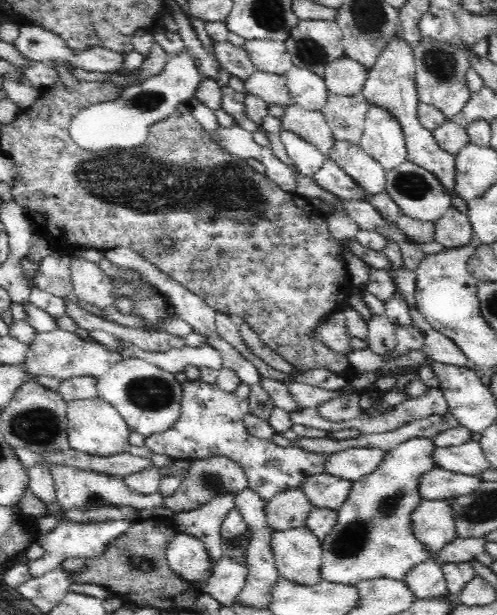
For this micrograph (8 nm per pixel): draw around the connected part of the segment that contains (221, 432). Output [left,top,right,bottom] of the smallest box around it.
[145,380,328,501]

